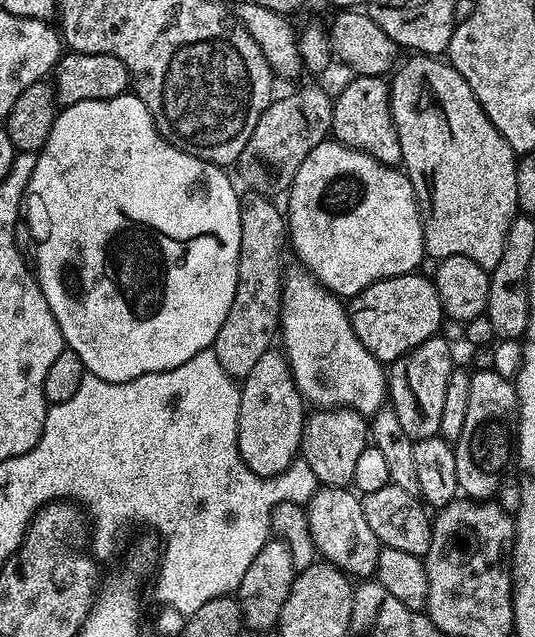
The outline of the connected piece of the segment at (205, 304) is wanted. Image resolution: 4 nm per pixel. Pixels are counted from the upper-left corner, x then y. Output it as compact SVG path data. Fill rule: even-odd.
M133 92L108 100L80 100L71 106L62 106L44 148L37 155L36 169L32 171L32 180L28 180L24 199L24 226L30 229L31 236L38 241L38 251L33 261L36 263L36 277L44 292L44 300L48 300L52 316L56 316L56 324L60 324L60 332L68 349L80 356L87 371L100 380L127 382L152 372L174 370L180 364L192 360L196 352L211 349L216 332L220 332L220 324L224 324L224 316L228 316L228 308L232 308L238 283L242 203L239 191L234 191L226 175L229 173L223 167L200 160L164 140L148 108Z

